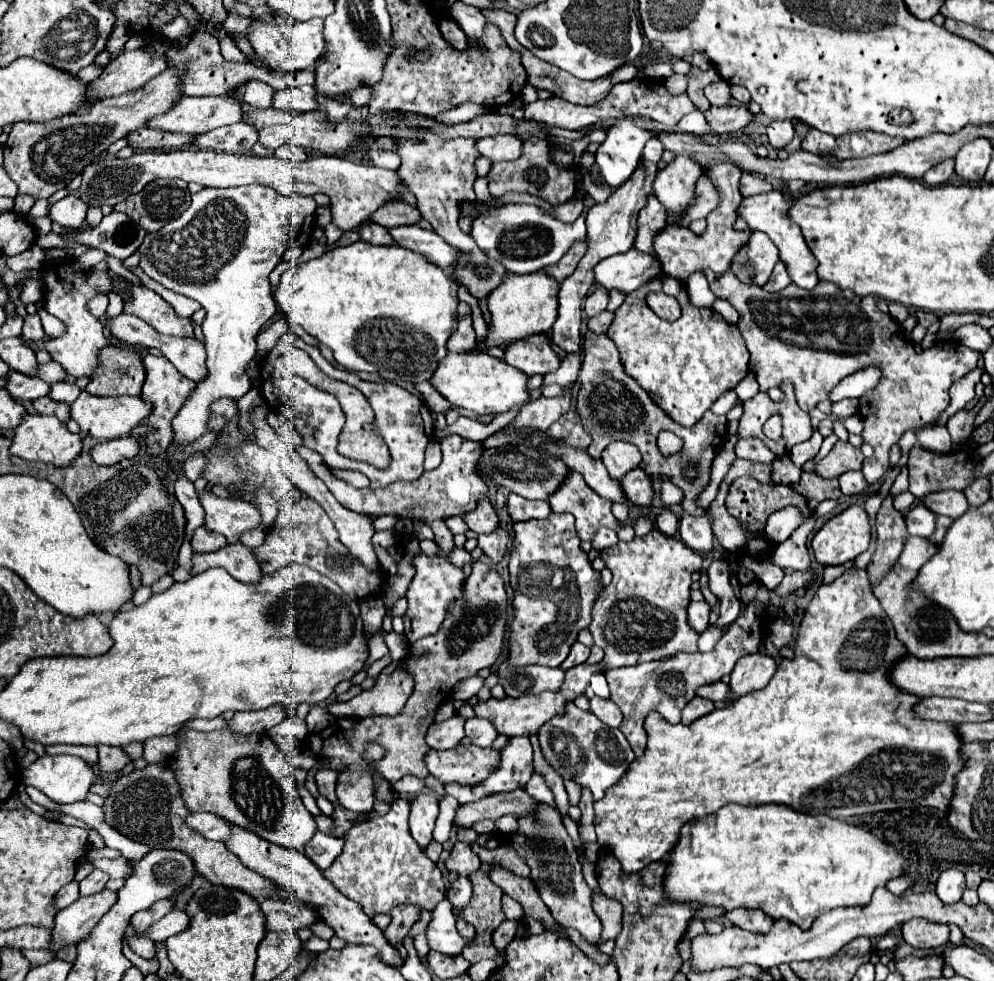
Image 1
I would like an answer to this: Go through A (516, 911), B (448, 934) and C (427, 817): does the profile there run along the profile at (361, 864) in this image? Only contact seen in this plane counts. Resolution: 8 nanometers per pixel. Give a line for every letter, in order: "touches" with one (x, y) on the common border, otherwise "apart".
A: apart
B: touches (437, 903)
C: touches (409, 831)

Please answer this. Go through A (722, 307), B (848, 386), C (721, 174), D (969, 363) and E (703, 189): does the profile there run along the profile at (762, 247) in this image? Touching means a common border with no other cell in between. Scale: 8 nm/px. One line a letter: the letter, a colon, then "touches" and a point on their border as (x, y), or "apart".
A: apart
B: apart
C: touches (739, 249)
D: touches (744, 282)
E: apart

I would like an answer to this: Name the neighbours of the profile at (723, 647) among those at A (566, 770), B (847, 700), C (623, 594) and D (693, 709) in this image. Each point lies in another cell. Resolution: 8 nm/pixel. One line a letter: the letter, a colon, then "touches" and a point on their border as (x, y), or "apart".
A: touches (628, 742)
B: touches (646, 730)
C: touches (652, 660)
D: touches (683, 708)

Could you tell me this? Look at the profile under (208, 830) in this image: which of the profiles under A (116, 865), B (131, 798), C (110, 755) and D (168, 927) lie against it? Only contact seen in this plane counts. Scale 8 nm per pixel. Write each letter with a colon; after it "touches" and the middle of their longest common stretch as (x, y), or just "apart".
A: apart
B: touches (198, 832)
C: apart
D: apart

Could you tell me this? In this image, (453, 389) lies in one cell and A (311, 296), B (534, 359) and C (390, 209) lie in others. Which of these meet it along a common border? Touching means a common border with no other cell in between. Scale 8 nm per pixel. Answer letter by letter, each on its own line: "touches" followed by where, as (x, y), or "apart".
A: touches (437, 366)
B: touches (516, 368)
C: apart

